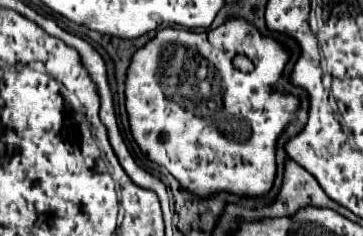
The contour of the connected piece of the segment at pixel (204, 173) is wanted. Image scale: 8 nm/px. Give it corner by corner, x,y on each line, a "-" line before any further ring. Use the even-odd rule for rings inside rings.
229,18
225,20
219,28
215,30
207,30
207,32
193,32
193,30
177,30
177,28
165,28
161,32
157,32
155,42
147,42
143,48
139,48
133,56
131,56
131,64
127,68
127,76
125,76
125,108
127,108
127,116
129,116
129,124
131,124
131,134
135,138
135,142
139,144
141,152
147,156
147,160
167,168
167,172
171,176
177,178
177,182
189,192
199,196
201,200
213,198
215,194
227,192
227,194
235,194
239,198
259,198
265,196
275,182
277,176
277,160
275,160
275,148
277,148
277,140
279,136
285,132
287,126
293,124
293,118
299,108
299,96
295,94
287,94
287,92
277,92
275,94
275,86
279,84
285,64
289,62
291,52
275,38
271,36
263,36
251,22
247,22
245,18
-
235,54
245,54
251,62
253,62
253,72
239,72
233,68
231,60

